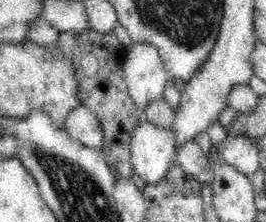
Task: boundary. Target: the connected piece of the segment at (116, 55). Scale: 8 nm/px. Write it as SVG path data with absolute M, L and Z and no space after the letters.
M93 28L80 34L59 32L59 49L76 64L76 79L79 79L79 98L81 105L98 116L104 131L101 157L107 162L115 181L129 179L133 175L130 160L130 139L132 131L140 126L145 118L143 111L131 99L128 84L124 78L123 64L126 50L115 36L115 32L99 33Z

